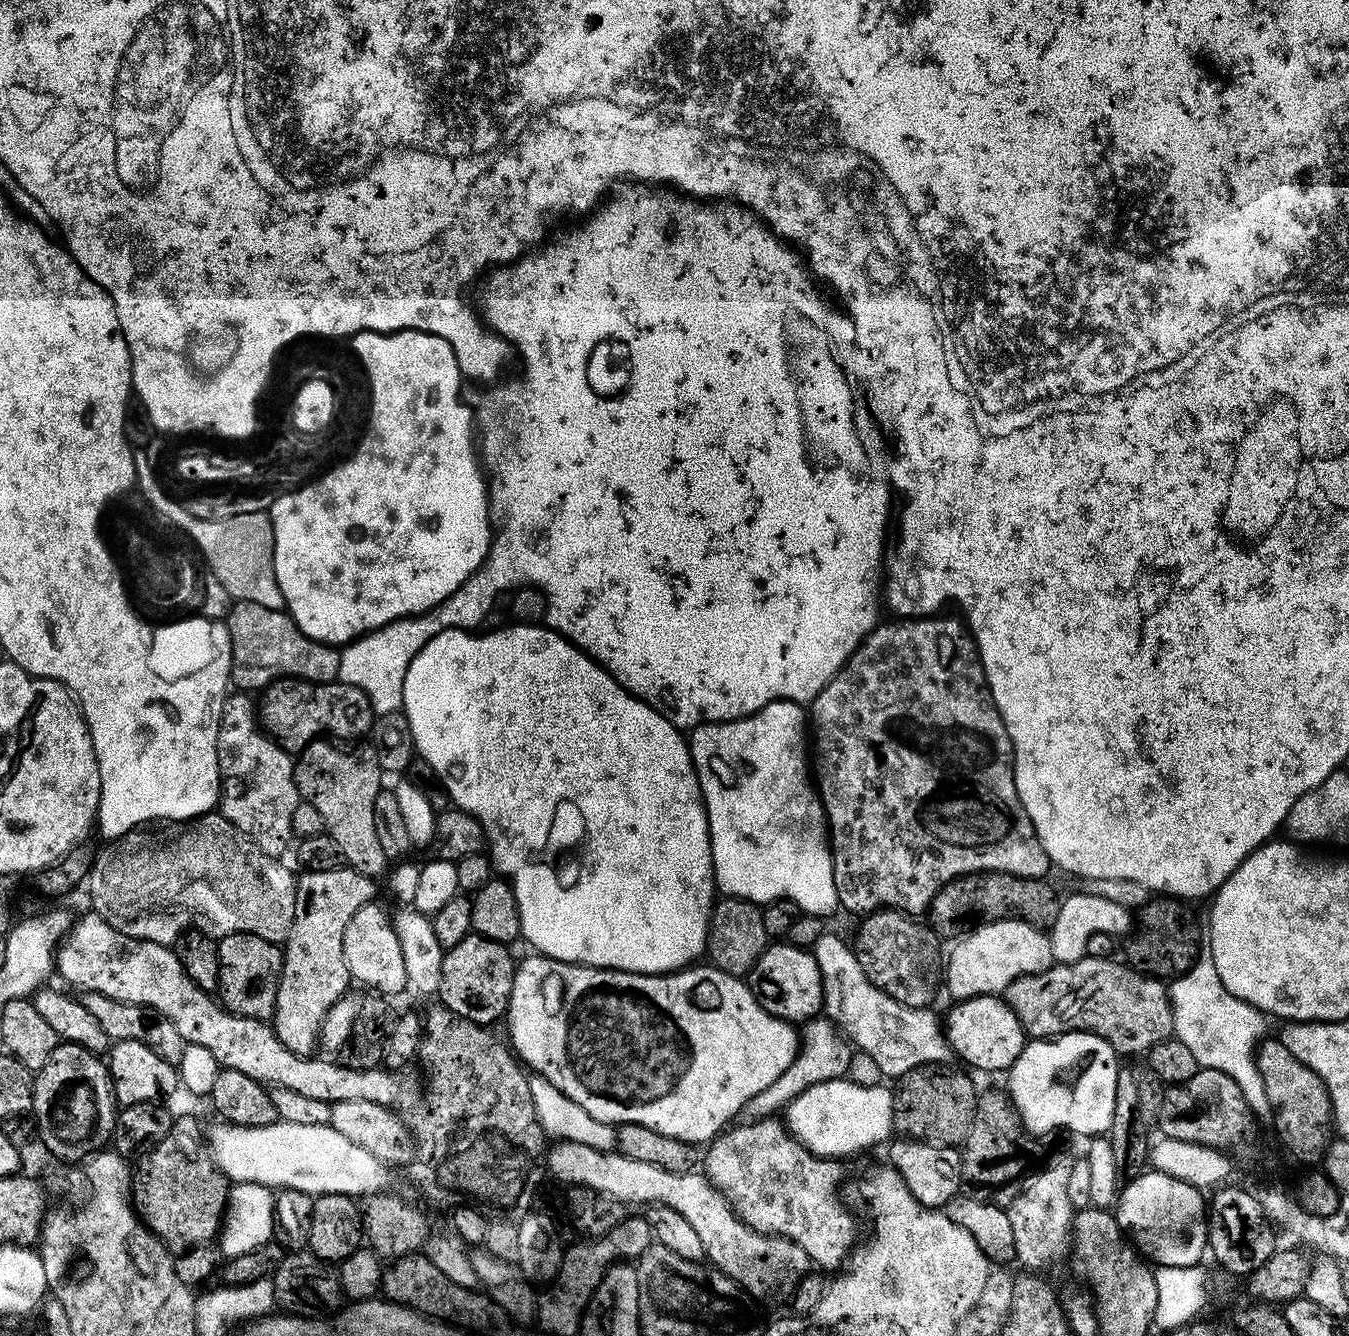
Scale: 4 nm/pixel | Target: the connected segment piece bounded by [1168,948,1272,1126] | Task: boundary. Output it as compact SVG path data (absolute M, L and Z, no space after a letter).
M1201 949L1194 967L1175 977L1168 986L1172 1004L1172 1027L1175 1039L1189 1047L1199 1067L1221 1070L1238 1082L1247 1104L1257 1121L1271 1125L1272 1110L1257 1069L1255 1053L1259 1042L1265 1037L1265 1013L1230 994L1214 967L1212 952Z

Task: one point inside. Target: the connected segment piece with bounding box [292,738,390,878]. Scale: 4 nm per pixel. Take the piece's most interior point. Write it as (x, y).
(341, 783)

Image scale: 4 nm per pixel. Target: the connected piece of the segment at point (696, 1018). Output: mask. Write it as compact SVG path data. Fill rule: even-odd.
M531 954L516 965L514 986L510 994L510 1002L506 1013L508 1020L508 1036L510 1047L517 1057L535 1075L548 1080L566 1098L578 1102L590 1118L603 1124L619 1126L621 1124L641 1124L658 1134L666 1134L675 1140L682 1140L693 1146L704 1146L716 1139L739 1117L746 1102L770 1086L787 1067L794 1063L801 1037L787 1020L772 1016L759 1002L752 997L752 990L741 977L731 976L715 966L685 966L663 974L651 972L622 972L618 968L590 968L587 964L568 964L565 960L552 960L549 956Z

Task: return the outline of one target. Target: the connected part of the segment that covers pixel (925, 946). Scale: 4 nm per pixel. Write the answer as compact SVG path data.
M882 908L867 913L861 920L864 921L861 922L860 929L856 932L854 951L862 970L866 974L866 978L870 978L870 982L874 982L874 986L878 986L878 990L890 994L890 998L894 998L906 1006L911 1008L929 1007L933 1003L931 1000L936 996L936 987L939 984L941 987L942 984L941 937L937 936L927 923L921 922L919 924L916 921L919 919L891 908Z

